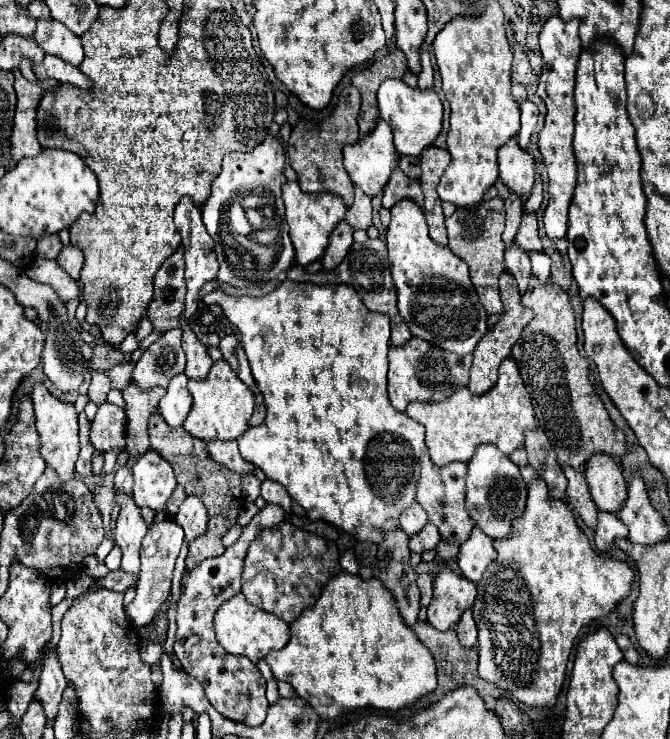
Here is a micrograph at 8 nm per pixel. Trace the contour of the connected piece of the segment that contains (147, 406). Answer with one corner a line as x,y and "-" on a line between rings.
128,382
128,386
122,390
126,402
126,416
128,416
126,450
130,456
140,456
150,448
148,418
152,416
152,412
156,412
158,400
164,394
166,394
164,388
138,390
134,382

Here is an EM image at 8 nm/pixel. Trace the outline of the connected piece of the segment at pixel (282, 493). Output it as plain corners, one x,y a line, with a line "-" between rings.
264,480
264,482
262,482
262,498
264,498
266,502
270,502
270,504
282,506
282,508
286,510
286,516
290,514
290,502
292,502
292,498
290,498
290,494
284,490
282,484
278,484
278,482
274,482
274,480

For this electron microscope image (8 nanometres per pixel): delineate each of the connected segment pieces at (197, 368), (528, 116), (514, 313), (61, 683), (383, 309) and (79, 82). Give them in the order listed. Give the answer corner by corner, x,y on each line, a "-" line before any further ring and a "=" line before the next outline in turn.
184,316
180,318
180,328
184,332
184,336
182,336
182,348
184,348
184,354
186,354
186,360
188,360
184,374
188,378
196,378
196,380
206,378
206,374
208,374
208,370
212,366
212,358
208,356
206,346
202,342
198,342
198,338
190,330
190,326
188,326
188,322
186,322
=
530,100
520,104
520,112
522,112
522,128
518,132
518,144
526,150
528,142
530,142
530,136
532,136
532,132
536,128
540,112
538,112
538,106
534,102
530,102
=
502,272
502,274
500,274
500,294
502,294
504,312
502,312
500,320
498,320
492,328
488,328
486,336
478,342
478,346
476,346
476,350
474,350
474,362
472,362
472,370
470,370
470,382
468,382
468,390
470,390
472,394
484,394
484,392
488,392
488,390
496,384
500,362
510,356
512,346
514,346
516,340
520,338
522,328
534,318
534,312
532,312
530,308
524,308
524,306
522,306
518,284
516,284
516,280
512,278
512,274
508,274
508,272
=
56,648
42,654
42,672
40,672
40,684
36,690
36,698
42,702
44,712
50,718
56,718
58,704
62,698
66,686
66,678
56,654
=
368,238
362,244
354,242
350,246
346,258
334,270
320,270
318,274
310,276
310,280
318,282
318,284
348,284
348,286
352,286
360,294
360,298
368,310
390,316
390,326
392,326
392,338
390,340
392,340
392,344
402,346
412,338
408,326
402,322
398,308
396,308
396,288
394,288
394,282
390,278
388,250
386,250
386,242
382,242
380,238
376,238
376,240
=
46,54
40,66
44,68
40,74
47,75
49,78
74,84
78,88
90,88
92,86
90,84
92,80
88,76
84,76
78,66
72,66
57,56

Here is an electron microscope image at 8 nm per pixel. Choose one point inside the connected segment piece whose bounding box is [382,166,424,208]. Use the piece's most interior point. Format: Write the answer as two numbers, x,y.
399,186

